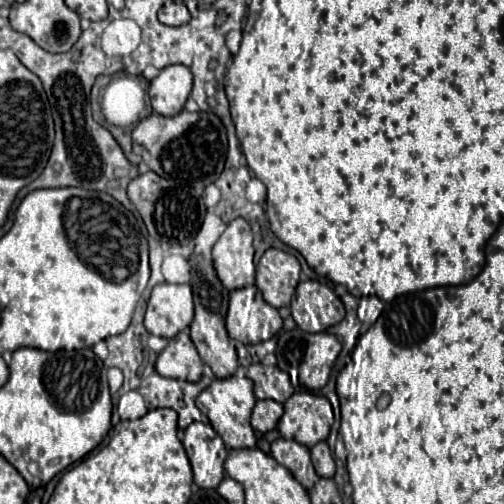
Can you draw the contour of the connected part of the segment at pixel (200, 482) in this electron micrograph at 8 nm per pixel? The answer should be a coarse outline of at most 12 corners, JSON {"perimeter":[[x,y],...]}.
{"perimeter":[[193,422],[183,446],[199,488],[217,488],[227,458],[221,436]]}

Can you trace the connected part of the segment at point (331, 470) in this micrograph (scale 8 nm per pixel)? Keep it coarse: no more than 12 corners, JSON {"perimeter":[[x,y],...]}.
{"perimeter":[[327,442],[311,448],[315,472],[321,478],[335,476],[335,460]]}

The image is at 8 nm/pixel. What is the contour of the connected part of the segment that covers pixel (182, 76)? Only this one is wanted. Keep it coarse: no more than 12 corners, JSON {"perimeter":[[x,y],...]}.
{"perimeter":[[181,64],[163,68],[149,86],[153,110],[179,114],[193,76]]}

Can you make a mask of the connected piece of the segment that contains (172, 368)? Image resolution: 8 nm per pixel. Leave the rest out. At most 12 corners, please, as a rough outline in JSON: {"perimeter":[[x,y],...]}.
{"perimeter":[[187,332],[169,340],[155,368],[165,378],[197,382],[203,362]]}

